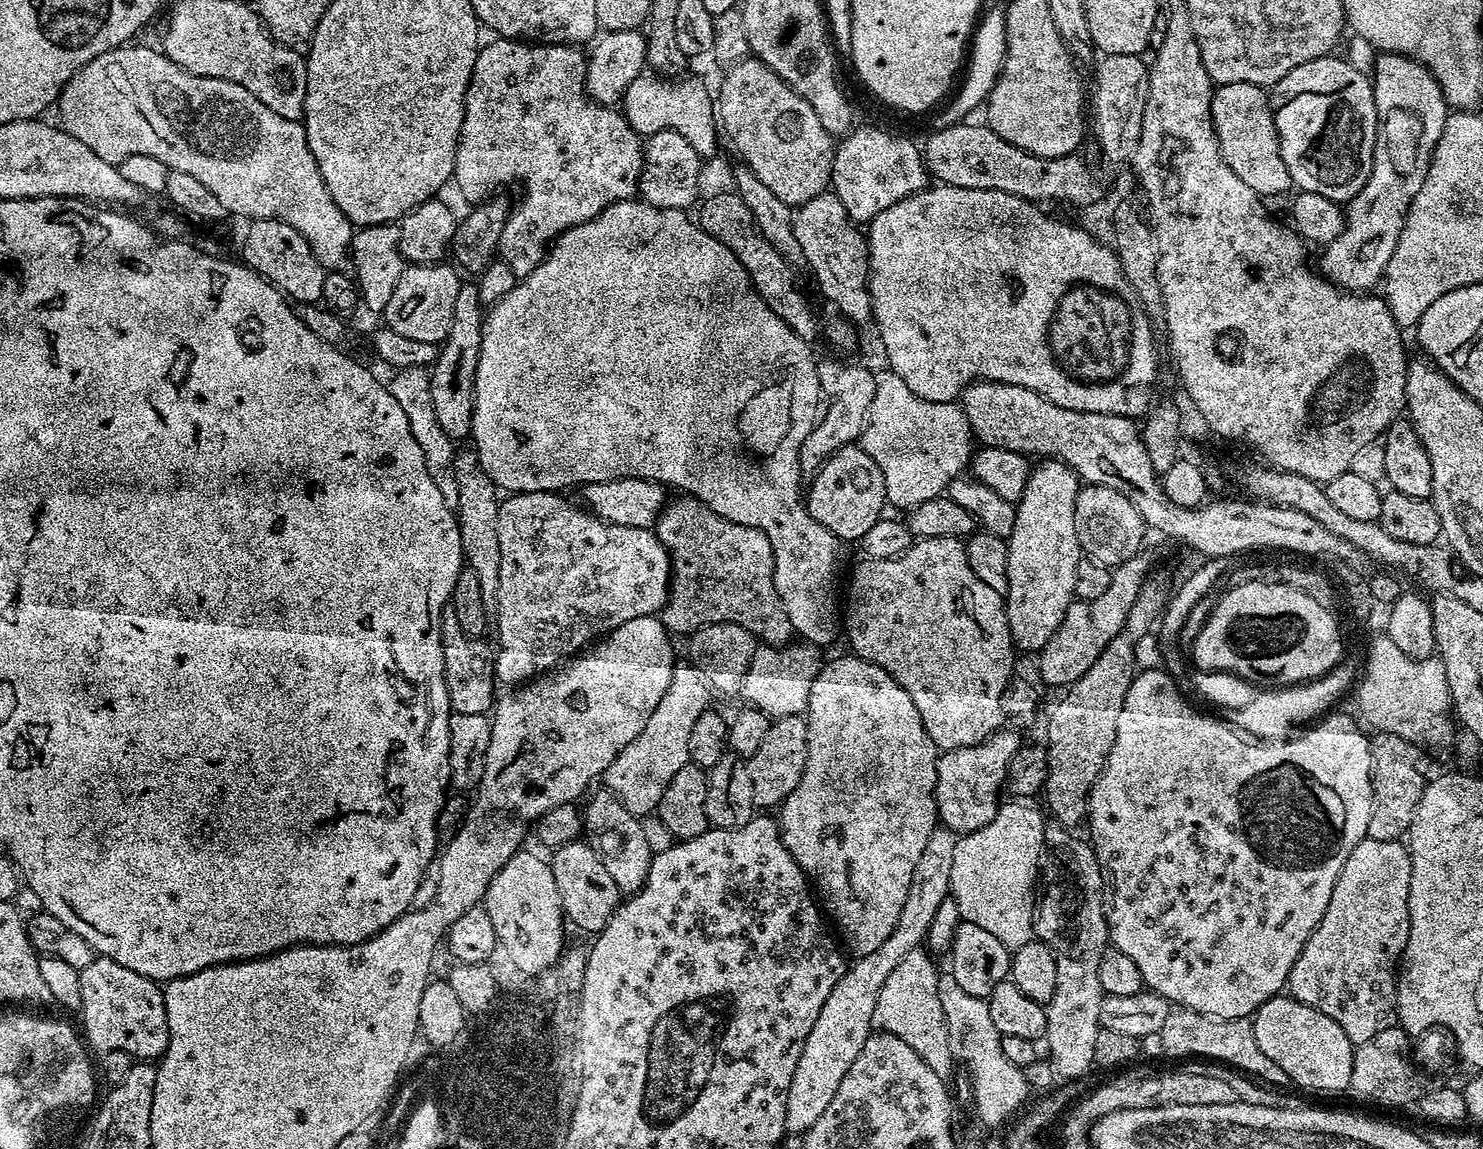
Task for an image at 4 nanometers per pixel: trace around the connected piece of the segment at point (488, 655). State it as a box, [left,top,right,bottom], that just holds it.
[440,606,498,714]

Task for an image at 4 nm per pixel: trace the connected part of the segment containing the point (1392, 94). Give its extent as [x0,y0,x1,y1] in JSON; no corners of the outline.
[1318,52,1450,290]

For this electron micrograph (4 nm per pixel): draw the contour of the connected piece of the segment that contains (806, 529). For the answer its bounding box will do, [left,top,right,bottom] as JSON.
[471,198,842,646]

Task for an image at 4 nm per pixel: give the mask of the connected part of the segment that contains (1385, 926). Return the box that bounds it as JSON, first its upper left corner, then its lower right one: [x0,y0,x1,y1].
[1287,838,1410,1046]

